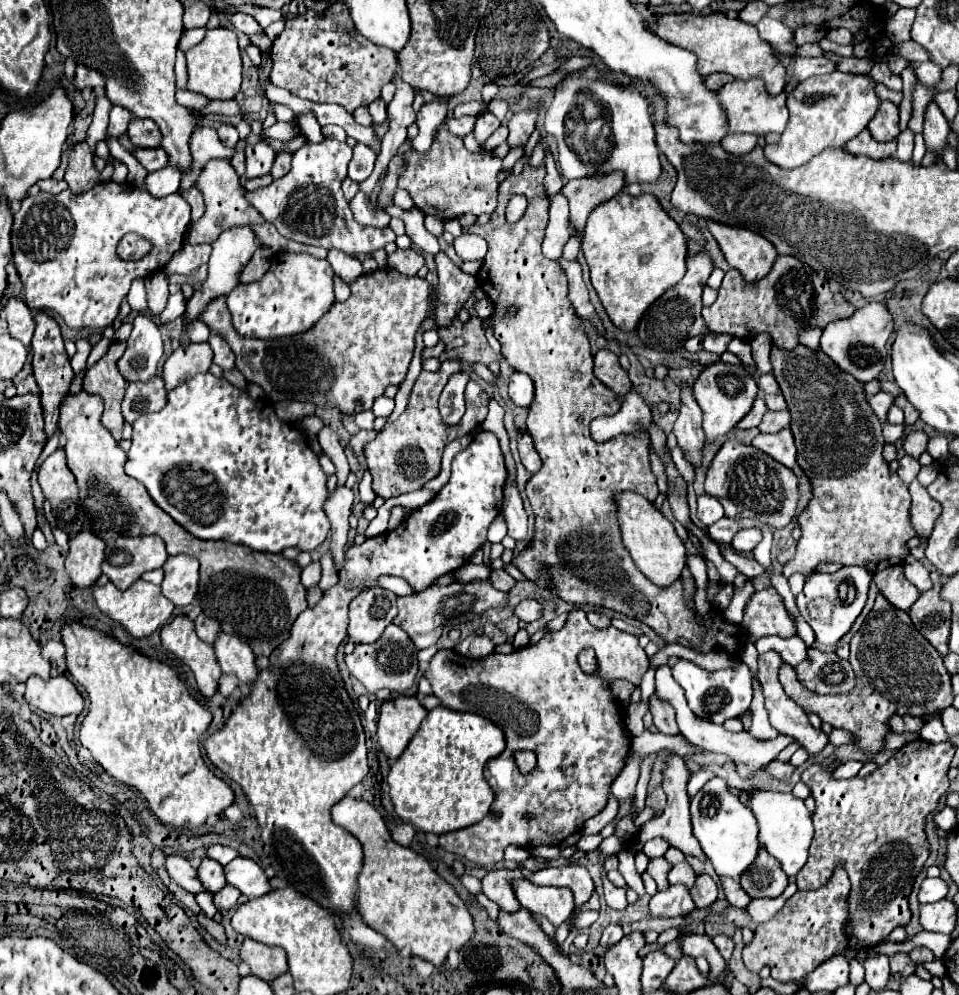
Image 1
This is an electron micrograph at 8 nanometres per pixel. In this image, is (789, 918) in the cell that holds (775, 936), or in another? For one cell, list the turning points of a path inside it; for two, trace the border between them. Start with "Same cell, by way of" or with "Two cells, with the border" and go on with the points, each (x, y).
Same cell, by way of (780, 927)

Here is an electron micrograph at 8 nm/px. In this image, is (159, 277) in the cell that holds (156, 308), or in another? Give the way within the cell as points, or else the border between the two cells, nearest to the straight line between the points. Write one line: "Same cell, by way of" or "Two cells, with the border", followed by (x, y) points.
Same cell, by way of (157, 293)

